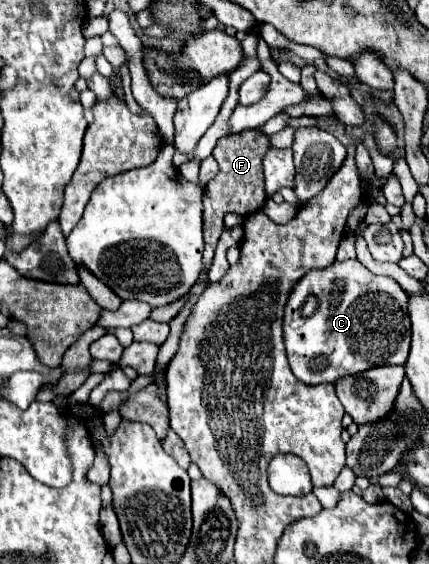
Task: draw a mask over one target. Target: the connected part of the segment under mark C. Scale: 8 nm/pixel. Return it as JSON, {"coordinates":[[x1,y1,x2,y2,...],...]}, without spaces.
{"coordinates":[[358,260,334,262,326,270,312,270,308,276,304,276,304,280,296,284,284,308,284,346,294,376,304,384,334,384,340,376,356,374,374,366,406,364,410,352,408,294,396,280,372,274]]}

